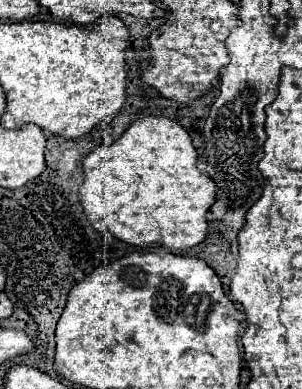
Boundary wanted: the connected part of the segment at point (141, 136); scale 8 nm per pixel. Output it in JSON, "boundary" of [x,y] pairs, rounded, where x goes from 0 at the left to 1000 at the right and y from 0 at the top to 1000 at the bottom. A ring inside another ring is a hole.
{"boundary":[[[480,301],[440,311],[381,368],[328,378],[281,404],[275,455],[262,517],[275,548],[321,594],[361,594],[427,630],[533,630],[566,645],[632,640],[685,604],[685,542],[712,522],[719,481],[705,460],[652,434],[652,388],[626,342],[560,301]]]}

